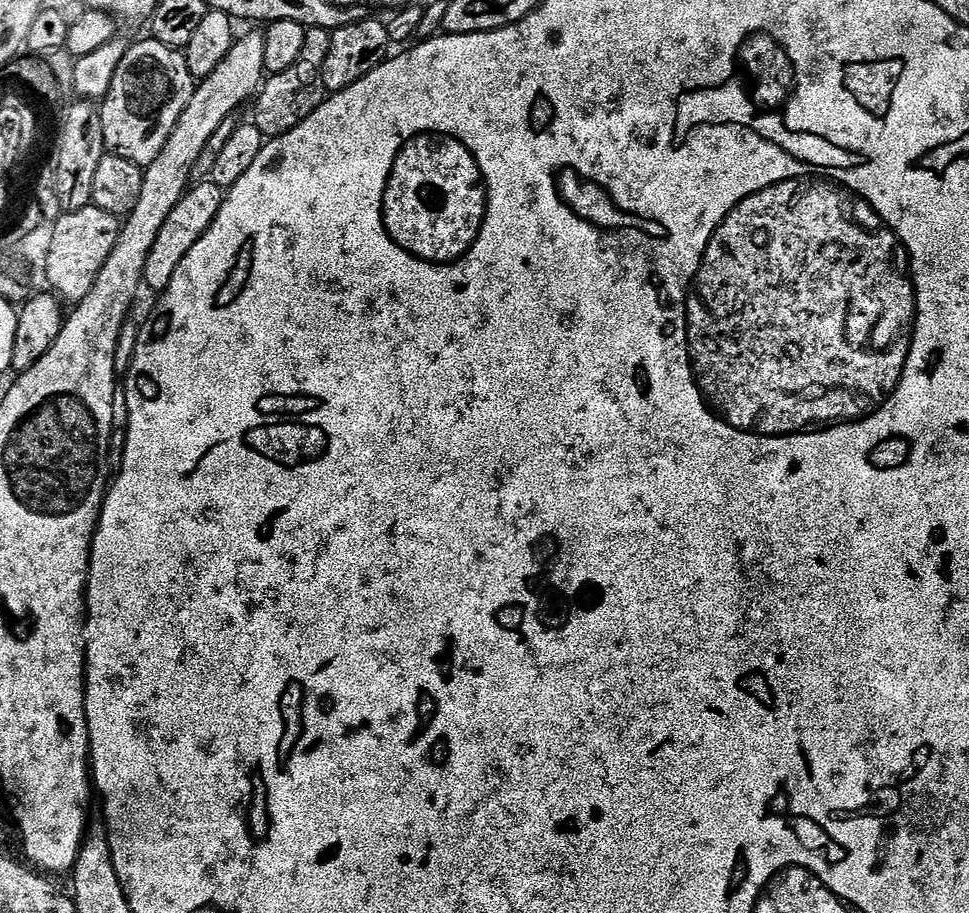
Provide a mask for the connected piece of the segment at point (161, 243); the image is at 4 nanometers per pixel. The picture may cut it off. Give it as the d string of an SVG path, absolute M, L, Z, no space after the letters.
M211 182L200 184L197 188L196 186L197 184L189 187L178 202L178 206L174 206L173 212L169 214L169 218L157 236L157 241L154 242L153 249L146 253L148 261L145 262L144 268L142 267L142 280L145 285L149 284L156 294L163 293L167 288L178 266L186 258L186 254L190 254L193 246L204 237L206 230L215 222L220 208L224 205L225 189Z

